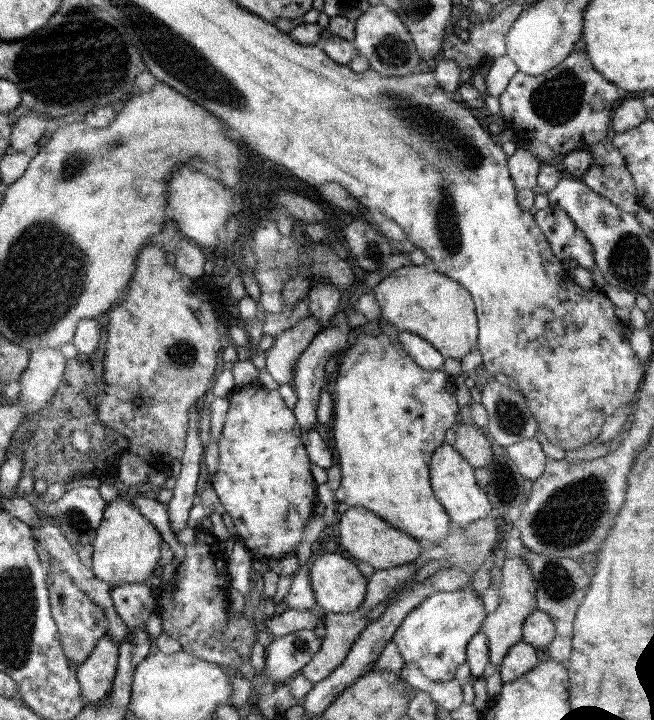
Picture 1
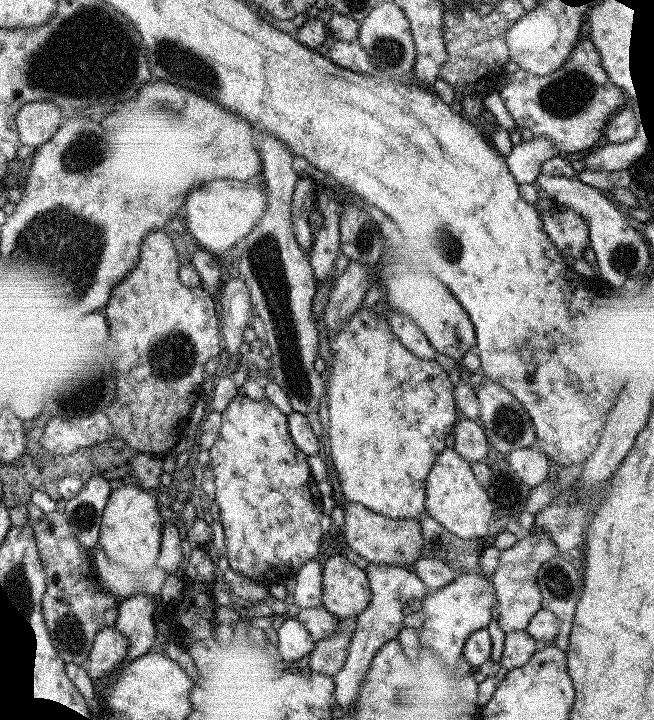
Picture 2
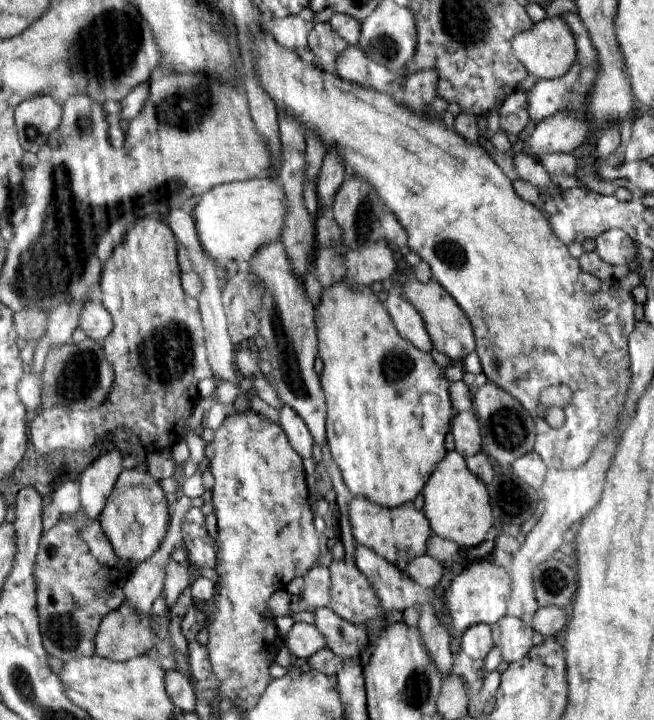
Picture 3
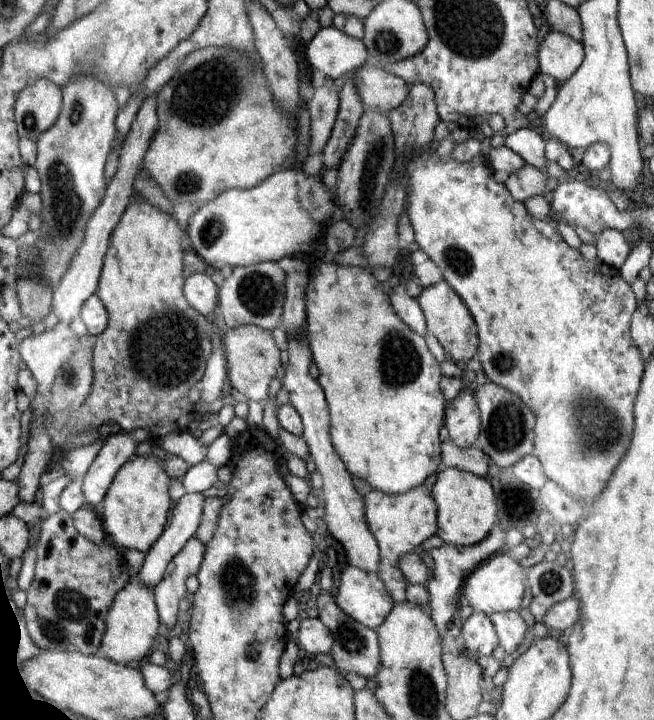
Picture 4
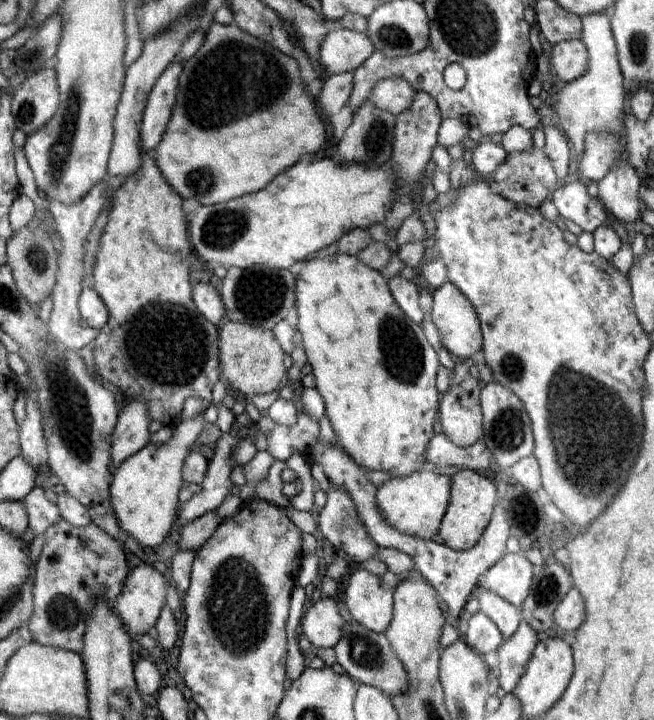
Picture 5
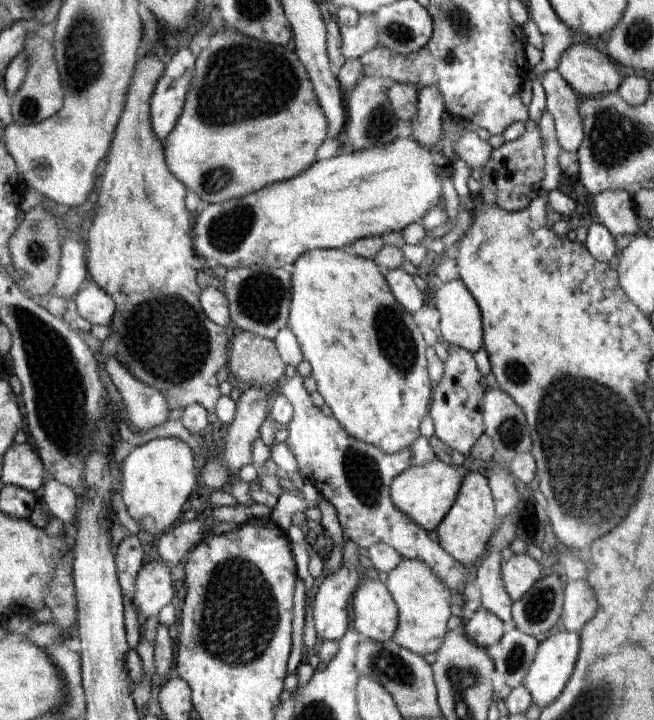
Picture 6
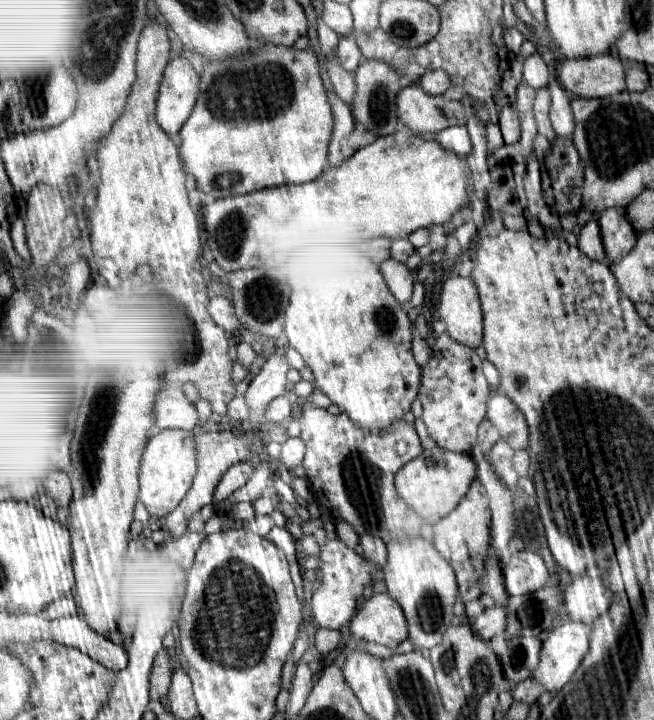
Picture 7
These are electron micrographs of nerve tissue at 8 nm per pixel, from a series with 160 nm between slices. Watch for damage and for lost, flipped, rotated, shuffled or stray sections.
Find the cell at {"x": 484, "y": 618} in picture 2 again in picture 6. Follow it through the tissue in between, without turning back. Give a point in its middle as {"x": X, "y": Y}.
{"x": 520, "y": 575}

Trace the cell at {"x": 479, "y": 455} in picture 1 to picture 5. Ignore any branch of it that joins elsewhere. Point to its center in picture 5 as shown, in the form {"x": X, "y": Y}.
{"x": 460, "y": 415}

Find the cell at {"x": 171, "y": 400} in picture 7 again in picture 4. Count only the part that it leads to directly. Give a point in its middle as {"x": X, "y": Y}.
{"x": 119, "y": 450}

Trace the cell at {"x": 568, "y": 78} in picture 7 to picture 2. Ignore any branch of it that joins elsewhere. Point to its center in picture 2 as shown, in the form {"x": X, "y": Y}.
{"x": 541, "y": 43}

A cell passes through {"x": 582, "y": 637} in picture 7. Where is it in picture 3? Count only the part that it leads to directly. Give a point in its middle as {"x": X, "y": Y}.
{"x": 531, "y": 694}

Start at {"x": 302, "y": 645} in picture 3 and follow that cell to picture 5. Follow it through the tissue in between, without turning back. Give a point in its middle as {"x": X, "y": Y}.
{"x": 323, "y": 625}

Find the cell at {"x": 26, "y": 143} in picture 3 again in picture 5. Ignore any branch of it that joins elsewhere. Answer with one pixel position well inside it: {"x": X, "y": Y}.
{"x": 37, "y": 101}

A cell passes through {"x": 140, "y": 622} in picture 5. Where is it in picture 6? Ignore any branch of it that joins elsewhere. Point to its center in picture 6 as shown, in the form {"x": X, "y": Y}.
{"x": 154, "y": 590}

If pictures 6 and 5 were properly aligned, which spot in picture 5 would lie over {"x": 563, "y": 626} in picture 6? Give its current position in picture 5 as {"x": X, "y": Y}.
{"x": 563, "y": 626}

